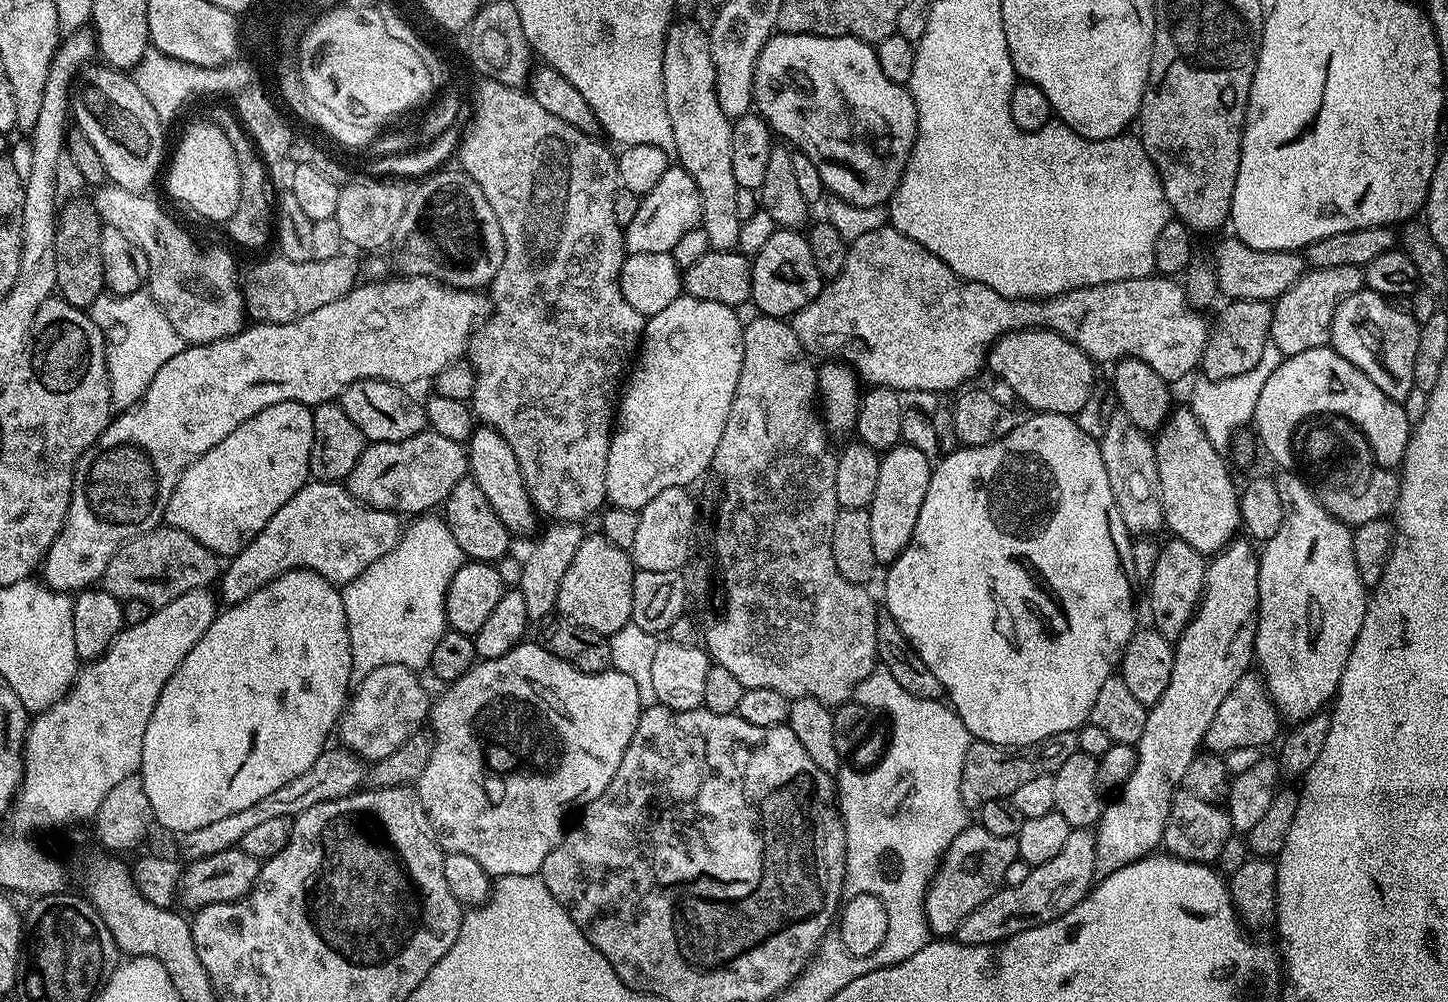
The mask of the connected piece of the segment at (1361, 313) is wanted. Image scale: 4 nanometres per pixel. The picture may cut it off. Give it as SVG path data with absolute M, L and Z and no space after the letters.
M1361 290L1350 294L1350 298L1346 298L1338 306L1332 323L1330 346L1335 352L1342 354L1342 358L1346 358L1346 362L1350 362L1352 367L1362 370L1362 374L1366 374L1366 378L1370 378L1370 382L1374 382L1378 390L1402 402L1414 387L1414 354L1418 354L1419 333L1420 325L1411 311L1400 312L1390 306L1387 298L1379 296L1376 292Z

